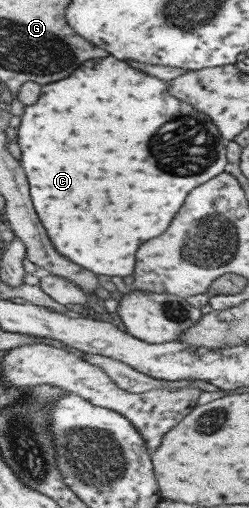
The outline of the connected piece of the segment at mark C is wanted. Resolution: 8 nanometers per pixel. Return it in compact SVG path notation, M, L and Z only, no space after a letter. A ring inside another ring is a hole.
M111 55L91 59L91 63L83 63L83 67L79 67L71 77L43 86L39 101L24 108L17 132L22 152L21 163L29 181L31 181L31 195L35 199L39 217L43 219L43 225L47 227L47 231L51 235L51 241L55 243L55 247L59 247L59 251L63 251L63 255L67 255L67 259L87 267L87 271L95 271L97 275L109 275L109 277L113 275L123 278L129 275L133 271L135 249L143 241L161 235L165 231L165 227L169 225L169 221L173 219L173 215L177 213L185 195L193 187L197 187L223 172L224 165L227 163L225 144L228 141L221 138L217 126L207 115L191 107L188 103L175 99L175 96L171 97L167 82L155 79L151 75L145 75L145 73L129 67L127 63L117 61Z

